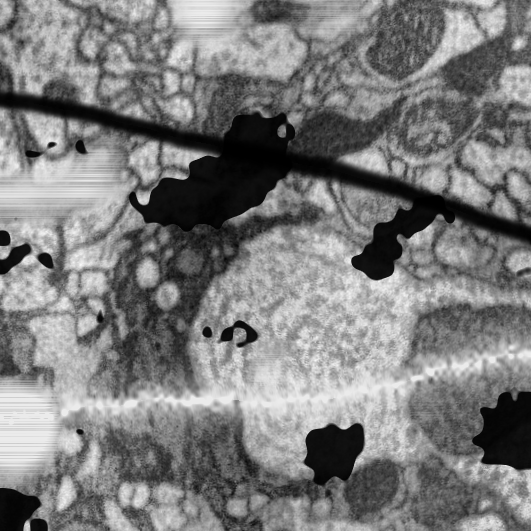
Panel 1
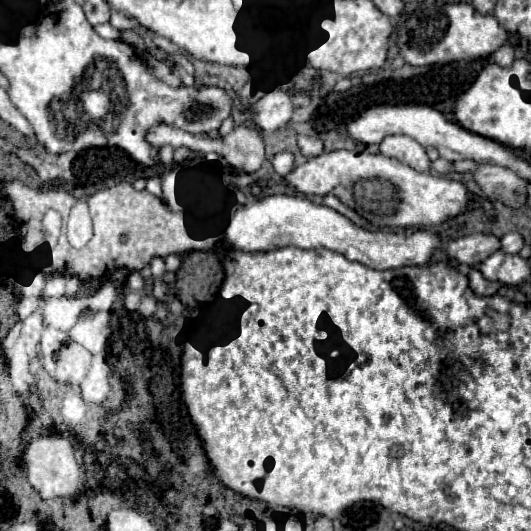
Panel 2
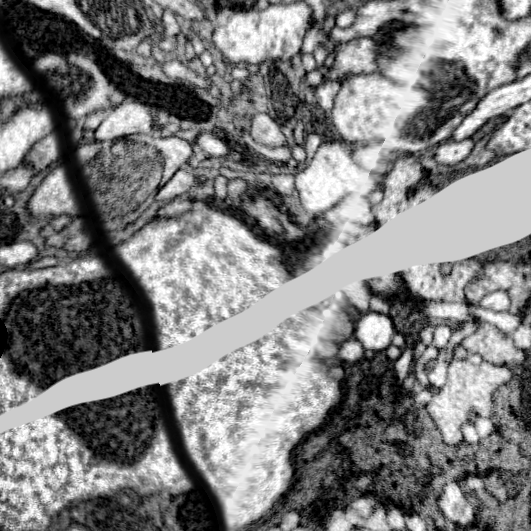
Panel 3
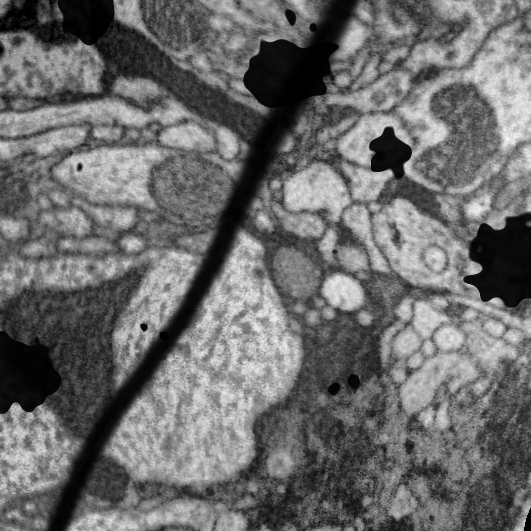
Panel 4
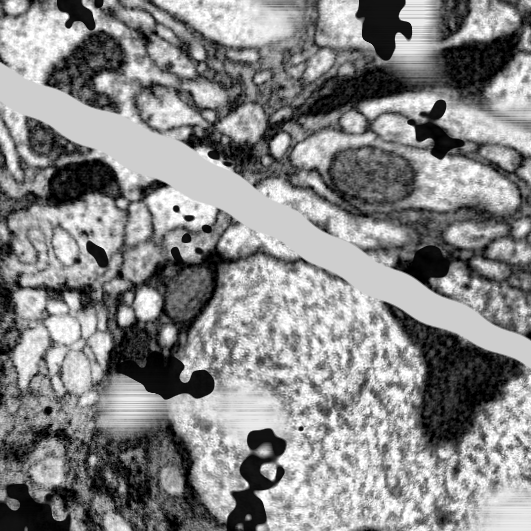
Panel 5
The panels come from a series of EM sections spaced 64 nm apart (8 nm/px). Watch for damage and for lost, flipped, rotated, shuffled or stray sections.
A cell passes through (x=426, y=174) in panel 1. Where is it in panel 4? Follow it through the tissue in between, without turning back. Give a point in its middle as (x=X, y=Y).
(x=104, y=133)

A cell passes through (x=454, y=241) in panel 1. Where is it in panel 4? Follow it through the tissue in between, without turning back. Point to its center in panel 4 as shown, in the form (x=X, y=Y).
(x=74, y=223)

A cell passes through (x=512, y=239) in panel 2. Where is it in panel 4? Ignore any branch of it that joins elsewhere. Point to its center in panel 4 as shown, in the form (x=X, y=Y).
(x=60, y=198)

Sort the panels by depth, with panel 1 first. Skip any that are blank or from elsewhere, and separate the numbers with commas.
1, 3, 4, 5, 2

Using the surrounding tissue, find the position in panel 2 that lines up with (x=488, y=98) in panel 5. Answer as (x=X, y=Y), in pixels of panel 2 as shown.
(x=470, y=114)

